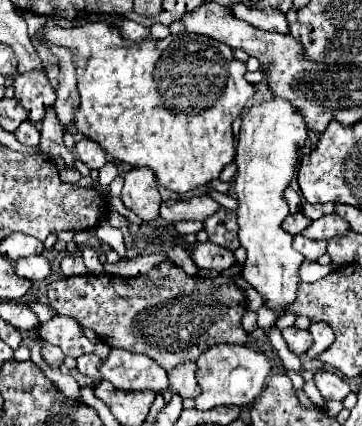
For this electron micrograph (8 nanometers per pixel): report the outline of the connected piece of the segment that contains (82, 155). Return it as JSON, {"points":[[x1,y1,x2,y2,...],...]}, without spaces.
{"points":[[87,137,75,145,75,153,79,161,83,161,89,169,101,169,107,163,107,155,103,153,103,149,99,149,99,143]]}

